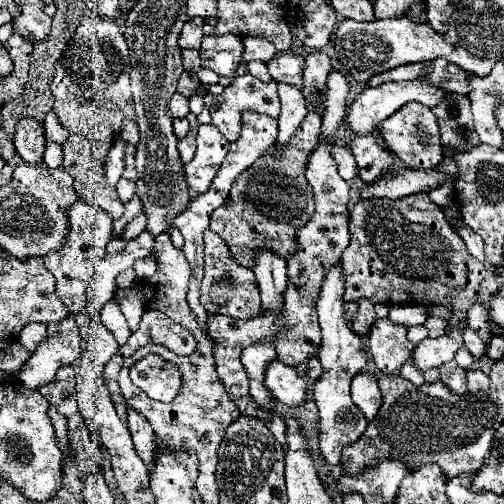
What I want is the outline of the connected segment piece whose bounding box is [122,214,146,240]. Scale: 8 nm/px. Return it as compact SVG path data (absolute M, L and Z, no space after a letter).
M140 214L140 216L136 216L134 220L128 222L128 226L124 228L124 234L122 234L122 236L124 236L126 240L132 240L132 238L138 236L144 228L146 228L146 214Z

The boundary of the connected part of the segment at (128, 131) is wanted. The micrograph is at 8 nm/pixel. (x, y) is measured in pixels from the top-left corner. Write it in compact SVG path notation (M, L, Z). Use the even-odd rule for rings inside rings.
M124 120L122 138L124 138L128 144L138 146L138 142L140 142L140 132L138 132L138 124L136 124L134 120Z

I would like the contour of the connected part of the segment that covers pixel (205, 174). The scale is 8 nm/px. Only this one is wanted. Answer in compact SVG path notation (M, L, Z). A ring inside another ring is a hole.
M212 124L198 128L196 156L190 164L184 166L190 198L196 198L210 188L212 178L216 176L220 164L228 154L228 148L230 142L218 132L218 128L214 128Z

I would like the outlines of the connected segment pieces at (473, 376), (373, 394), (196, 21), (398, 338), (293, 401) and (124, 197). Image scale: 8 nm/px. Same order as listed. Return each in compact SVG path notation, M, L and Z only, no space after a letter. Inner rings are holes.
M468 370L468 390L474 394L474 392L480 392L480 390L490 390L490 380L484 372L480 370Z
M358 372L352 378L352 400L360 408L366 420L372 420L382 404L382 394L378 388L378 380L370 372Z
M190 18L182 32L180 32L180 38L178 38L178 44L180 48L194 48L194 50L200 50L200 42L204 38L204 32L202 32L202 26L204 26L204 18Z
M388 318L376 320L368 338L370 338L370 354L376 366L384 374L398 372L415 349L407 338L407 328L390 324ZM380 330L382 330L382 336L380 336Z
M274 360L270 368L266 370L266 388L274 392L274 396L292 408L304 406L308 402L308 384L298 374L296 368L284 366L282 362Z
M120 178L120 182L116 184L116 192L120 196L120 200L126 204L134 194L136 194L136 184L132 180L126 180L126 178Z

